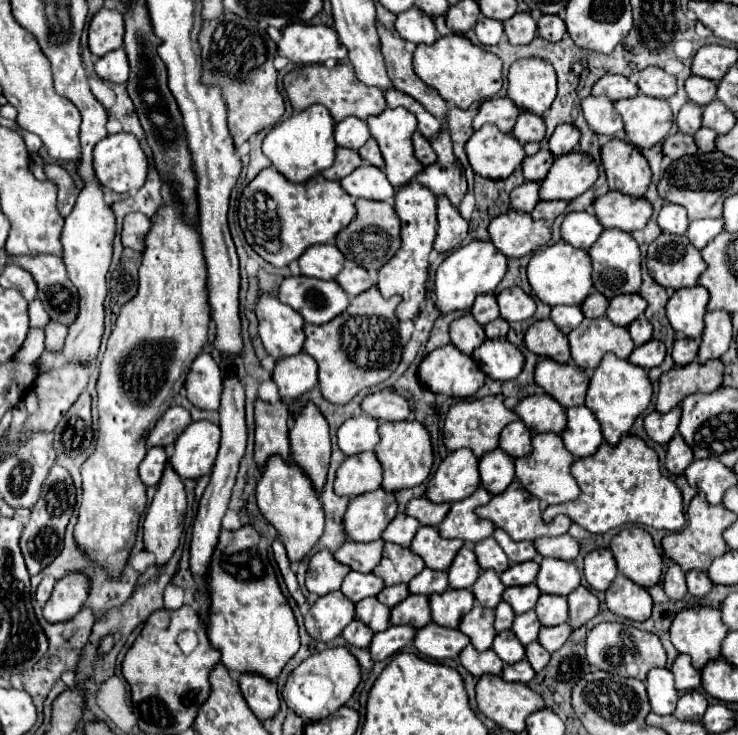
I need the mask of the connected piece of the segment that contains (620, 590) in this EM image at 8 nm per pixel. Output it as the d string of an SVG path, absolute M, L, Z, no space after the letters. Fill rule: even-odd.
M618 574L606 590L606 604L614 614L638 622L648 620L652 612L652 596L648 590L622 574Z

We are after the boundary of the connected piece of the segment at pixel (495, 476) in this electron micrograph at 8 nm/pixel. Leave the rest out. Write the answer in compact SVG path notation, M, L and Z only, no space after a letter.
M500 448L486 452L480 458L480 480L482 486L494 496L494 494L502 494L510 482L514 480L514 458L504 454Z

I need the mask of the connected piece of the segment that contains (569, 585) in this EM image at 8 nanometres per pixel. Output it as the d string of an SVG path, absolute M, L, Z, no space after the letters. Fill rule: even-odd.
M542 558L540 572L536 576L536 586L544 594L568 596L574 588L580 586L580 572L574 562Z

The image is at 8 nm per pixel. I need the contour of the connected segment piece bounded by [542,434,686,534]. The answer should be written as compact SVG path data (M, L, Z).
M634 434L624 436L616 446L602 442L596 454L576 458L572 464L572 474L578 480L580 496L572 502L548 506L542 514L546 522L552 522L558 514L566 514L592 534L604 534L626 522L672 532L684 528L686 524L680 488L670 478L662 476L658 454Z

